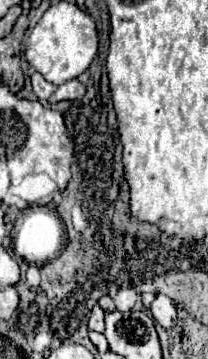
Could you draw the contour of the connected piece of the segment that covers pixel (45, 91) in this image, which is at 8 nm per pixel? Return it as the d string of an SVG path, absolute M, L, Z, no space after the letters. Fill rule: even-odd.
M33 72L33 74L31 74L31 84L33 84L35 96L37 96L41 102L45 102L45 100L55 92L55 86L53 86L51 82L47 82L39 72Z

